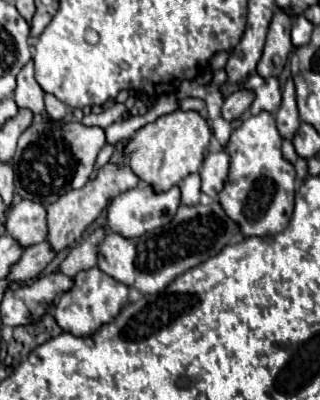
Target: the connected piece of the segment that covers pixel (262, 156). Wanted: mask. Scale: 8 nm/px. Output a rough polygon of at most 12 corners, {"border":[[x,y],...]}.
{"border":[[271,113],[229,139],[219,203],[245,237],[291,219],[295,167]]}

